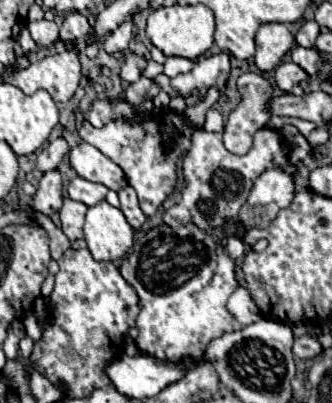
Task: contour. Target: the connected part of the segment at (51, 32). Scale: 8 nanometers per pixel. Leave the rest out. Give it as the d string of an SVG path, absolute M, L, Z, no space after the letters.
M36 20L36 22L30 22L28 28L32 34L32 40L38 46L48 46L48 44L54 44L58 40L58 26L54 22Z

